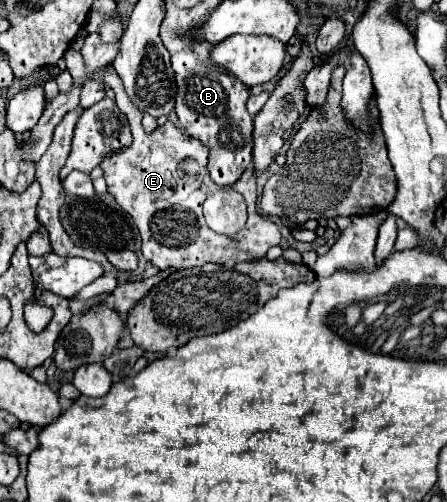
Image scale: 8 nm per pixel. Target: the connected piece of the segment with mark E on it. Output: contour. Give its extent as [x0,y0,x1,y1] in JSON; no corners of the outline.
[101,64,281,270]

